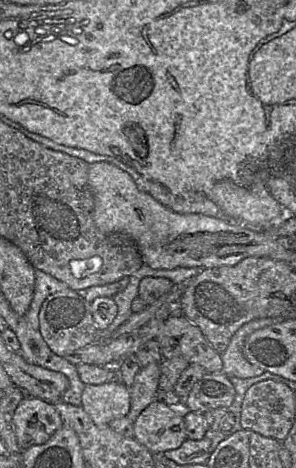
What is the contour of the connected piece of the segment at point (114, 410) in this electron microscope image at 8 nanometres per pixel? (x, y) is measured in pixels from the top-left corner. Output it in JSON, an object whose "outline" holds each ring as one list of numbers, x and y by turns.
{"outline":[[119,380,85,386,81,407,97,425,109,425,117,418,127,416,131,406,130,388]]}

